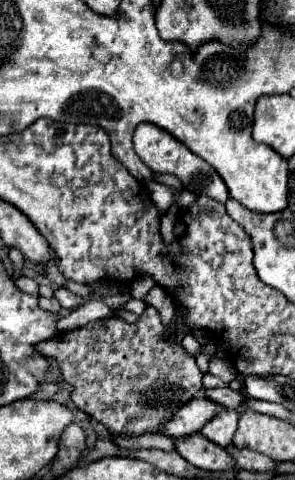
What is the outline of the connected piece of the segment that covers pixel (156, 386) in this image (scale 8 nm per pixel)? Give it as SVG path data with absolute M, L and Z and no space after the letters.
M148 306L148 308L144 310L144 314L142 314L134 324L128 324L128 322L124 322L124 320L118 318L118 316L110 316L110 318L106 318L106 320L98 320L98 322L86 324L84 328L76 328L76 330L70 330L70 332L60 332L60 334L56 334L56 336L50 338L50 340L40 342L40 344L38 344L38 350L40 350L42 356L54 358L54 360L58 362L58 368L60 368L60 372L62 372L62 378L72 386L72 402L74 402L82 412L94 416L94 418L96 418L98 422L102 422L110 432L116 432L116 434L146 434L146 432L152 434L152 432L158 432L158 428L172 416L174 410L178 410L182 404L186 404L188 400L192 400L192 398L202 390L202 372L192 366L194 358L192 358L190 354L186 354L186 350L184 350L180 344L164 340L162 334L164 334L164 326L162 326L162 322L160 322L160 314L158 314L156 308Z

